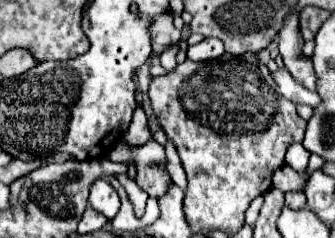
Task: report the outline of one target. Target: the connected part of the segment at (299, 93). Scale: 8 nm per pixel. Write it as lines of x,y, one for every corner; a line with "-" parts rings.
277,70
273,72
273,80
277,82
281,96
295,102
295,104
307,104
311,108
315,108
315,104
319,102
319,96
315,96
315,92
307,90
303,84
295,82
293,76
287,70

